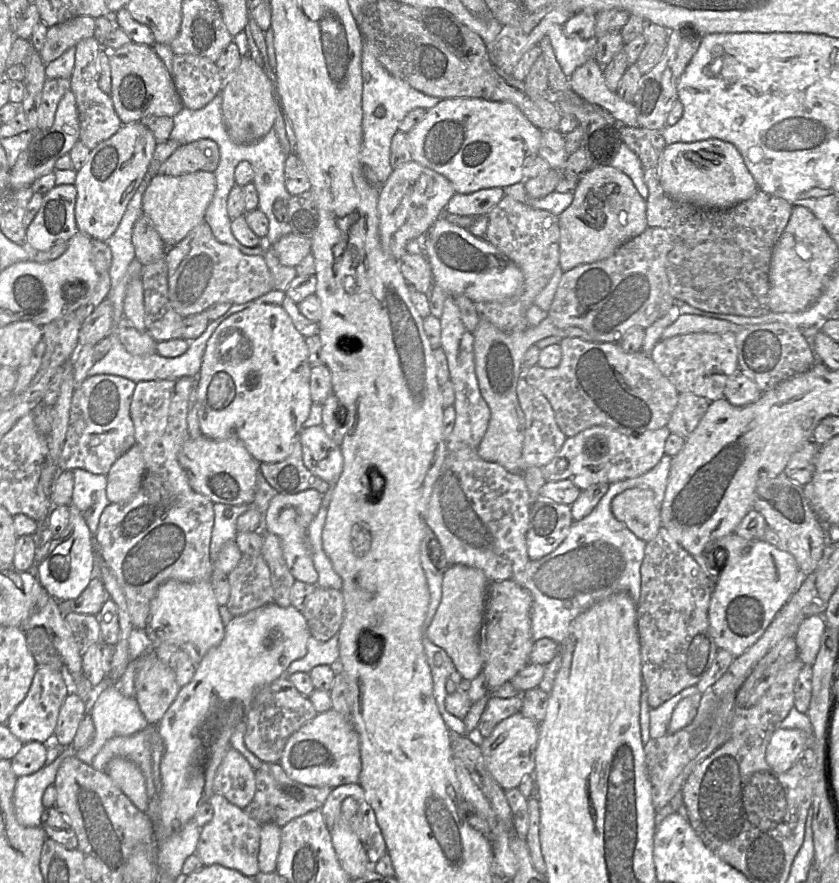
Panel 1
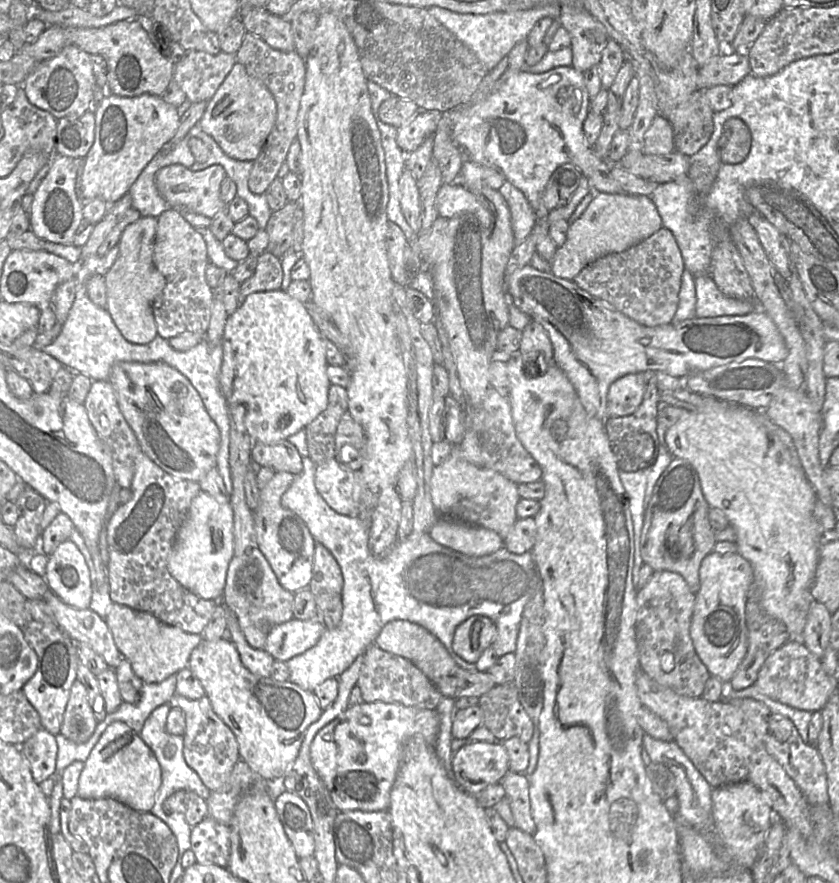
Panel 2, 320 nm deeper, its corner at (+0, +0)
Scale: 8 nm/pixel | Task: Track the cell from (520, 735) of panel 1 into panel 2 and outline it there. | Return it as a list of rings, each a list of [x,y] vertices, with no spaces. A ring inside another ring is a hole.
[[[473,741],[452,755],[456,784],[475,796],[488,785],[500,783],[509,771],[509,757],[502,742]]]

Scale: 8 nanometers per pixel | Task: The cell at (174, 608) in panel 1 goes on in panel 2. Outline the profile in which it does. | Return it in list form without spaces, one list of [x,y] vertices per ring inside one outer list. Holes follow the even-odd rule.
[[[223,638],[214,641],[202,639],[192,651],[188,667],[199,679],[214,712],[234,733],[240,759],[266,780],[282,779],[295,761],[308,727],[322,714],[323,710],[314,693],[290,681],[277,681],[273,677],[260,677],[251,673],[242,664],[232,641]]]

